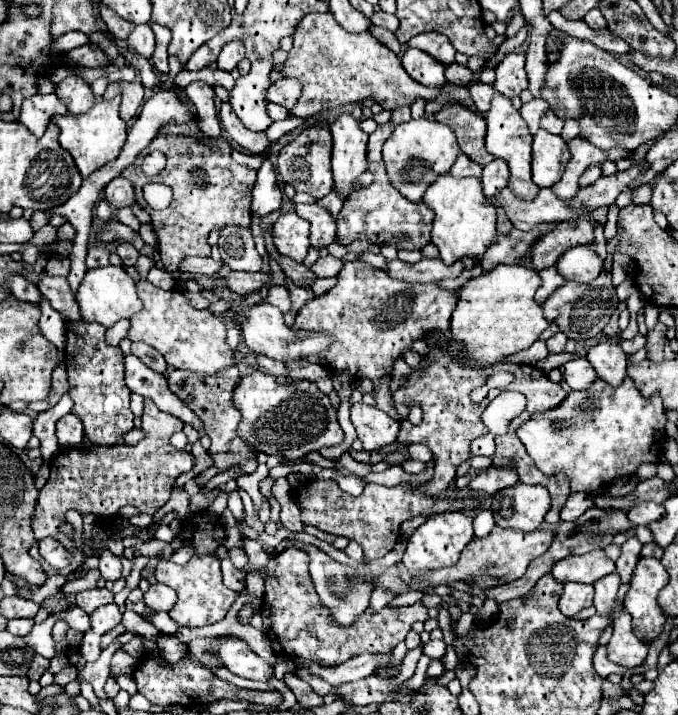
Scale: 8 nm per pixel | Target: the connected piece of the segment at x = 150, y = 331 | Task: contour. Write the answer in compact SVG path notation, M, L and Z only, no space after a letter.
M140 280L136 284L138 296L142 300L142 310L136 312L130 322L128 338L132 342L140 340L156 348L172 368L194 370L204 374L214 374L236 360L230 356L230 348L226 346L226 324L214 316L210 310L198 310L190 304L190 300L180 290L162 290L152 286L148 280Z

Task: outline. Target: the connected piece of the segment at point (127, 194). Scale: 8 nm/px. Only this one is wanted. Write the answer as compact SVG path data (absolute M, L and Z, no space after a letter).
M122 176L114 178L108 186L106 186L106 200L114 206L114 208L124 208L124 206L132 206L134 204L134 188L130 186L130 182L126 182Z

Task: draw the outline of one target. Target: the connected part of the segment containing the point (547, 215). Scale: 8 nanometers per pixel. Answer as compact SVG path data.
M508 188L502 190L502 194L486 198L484 202L504 208L508 220L518 230L532 230L544 222L572 222L578 218L578 214L574 214L574 210L568 208L550 188L542 188L532 202L516 198Z

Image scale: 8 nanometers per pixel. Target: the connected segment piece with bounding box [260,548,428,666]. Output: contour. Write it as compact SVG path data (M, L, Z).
M288 548L282 554L276 554L268 560L266 568L260 570L266 592L260 608L264 622L264 634L270 640L272 630L272 650L284 652L302 660L316 660L324 666L342 664L358 654L388 654L398 642L406 638L414 622L424 622L428 618L426 608L416 602L412 606L384 606L380 612L366 608L352 626L334 624L334 616L320 602L310 572L308 572L308 554L300 548Z

